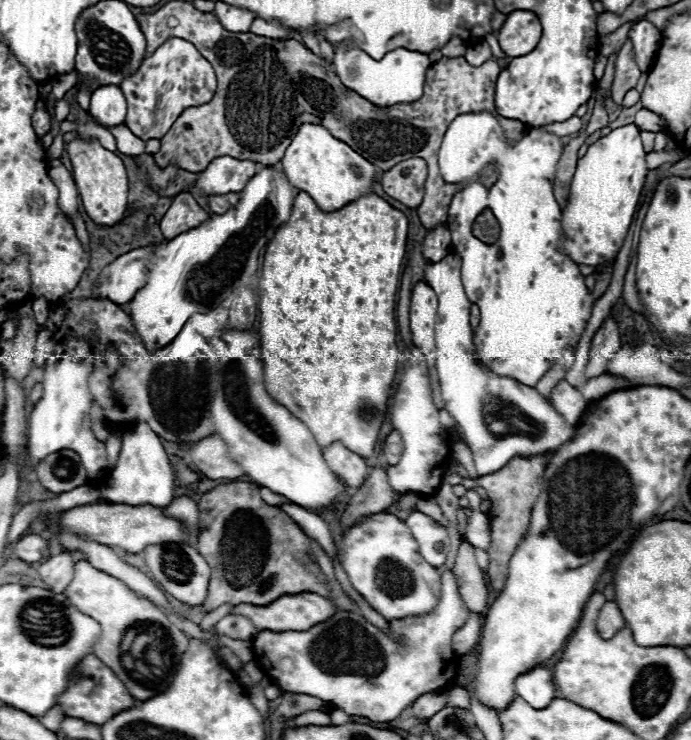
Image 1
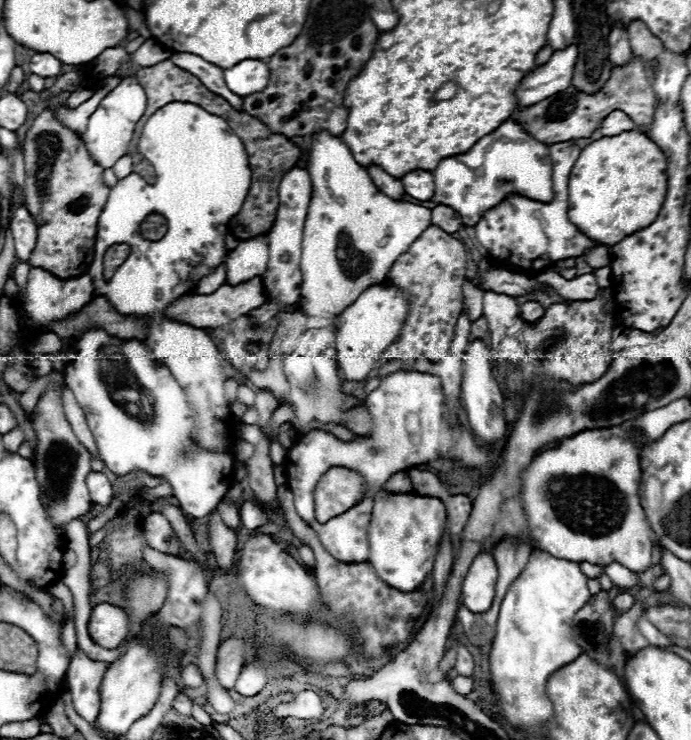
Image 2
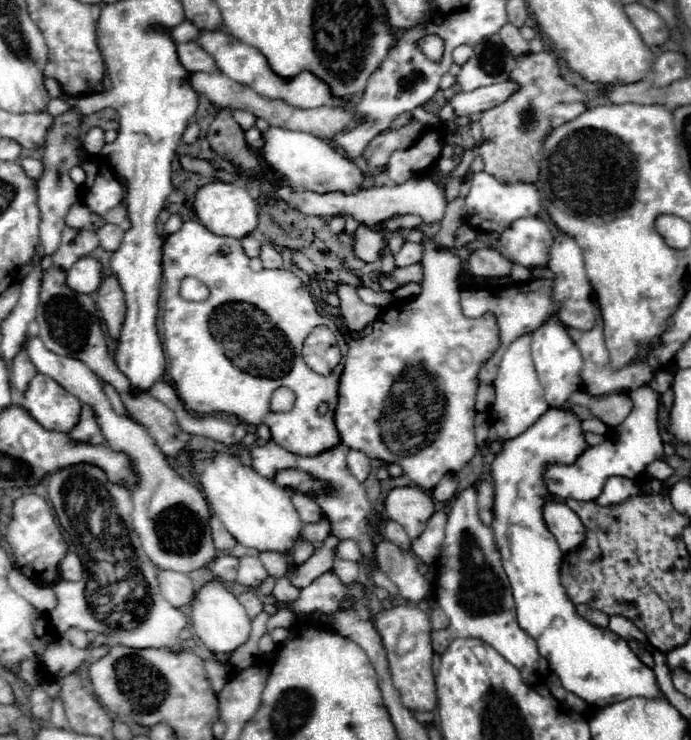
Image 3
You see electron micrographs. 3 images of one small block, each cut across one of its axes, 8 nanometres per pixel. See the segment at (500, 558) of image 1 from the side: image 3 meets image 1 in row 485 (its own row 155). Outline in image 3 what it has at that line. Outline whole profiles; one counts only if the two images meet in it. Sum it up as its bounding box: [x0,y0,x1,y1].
[474,52,586,182]

